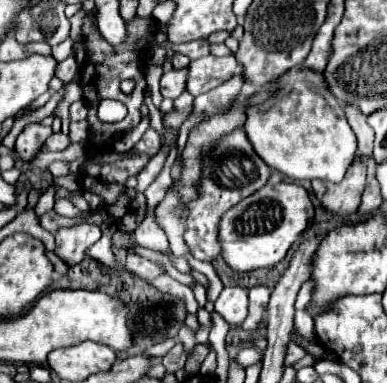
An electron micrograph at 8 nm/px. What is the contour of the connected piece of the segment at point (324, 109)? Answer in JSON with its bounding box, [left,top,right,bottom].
[245,70,357,184]

